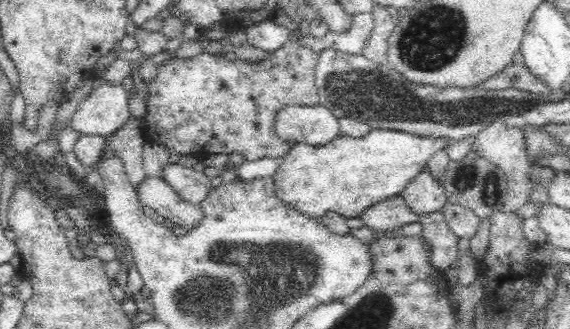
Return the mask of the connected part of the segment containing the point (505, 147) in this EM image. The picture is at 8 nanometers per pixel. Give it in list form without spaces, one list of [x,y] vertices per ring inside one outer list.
[[[496,121],[485,126],[478,134],[475,134],[475,140],[472,143],[471,150],[477,153],[494,165],[498,165],[507,176],[508,196],[504,208],[501,210],[506,214],[515,213],[520,206],[531,200],[531,183],[527,176],[530,169],[528,153],[526,153],[524,131],[521,128],[514,127],[509,129],[502,121]]]

